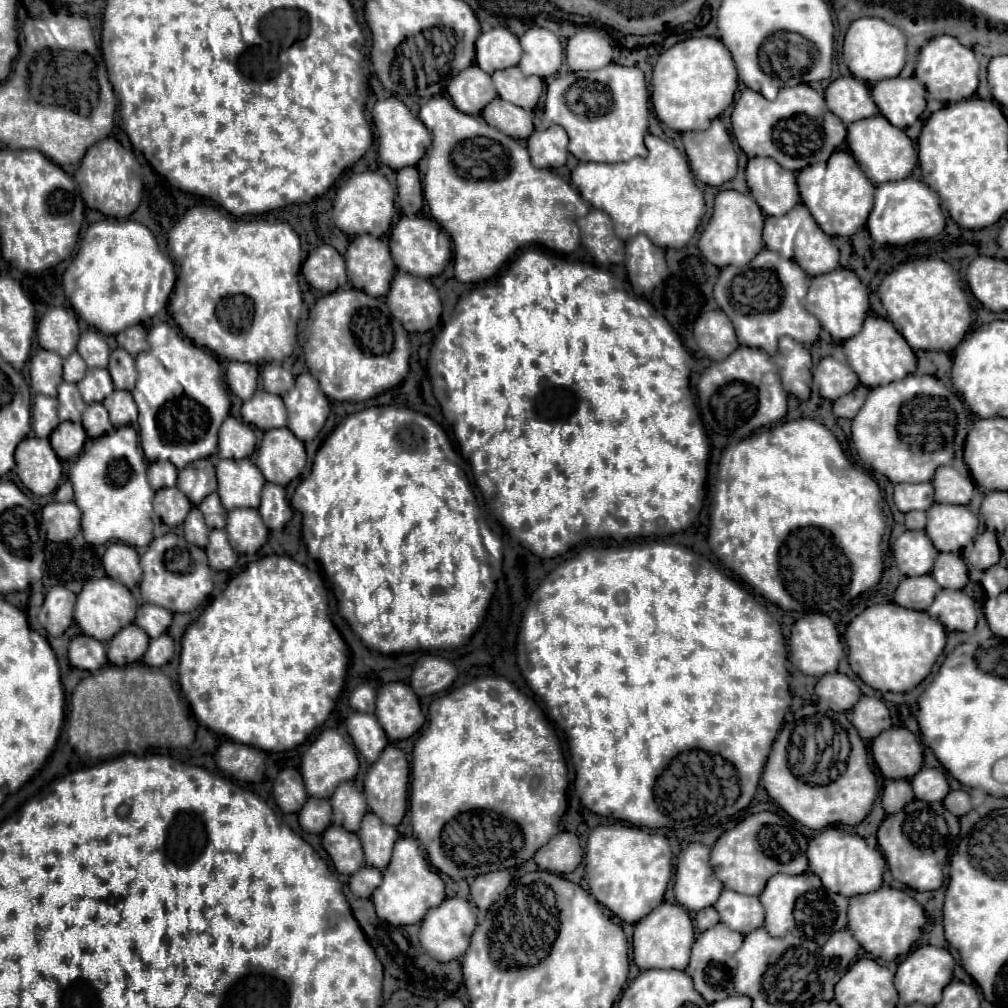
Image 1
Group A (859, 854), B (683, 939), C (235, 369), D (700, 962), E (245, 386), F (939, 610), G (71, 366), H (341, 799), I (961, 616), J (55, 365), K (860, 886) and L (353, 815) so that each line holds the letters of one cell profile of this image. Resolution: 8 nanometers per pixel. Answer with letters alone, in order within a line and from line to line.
A K
B
C E
D
F I
G
H L
J

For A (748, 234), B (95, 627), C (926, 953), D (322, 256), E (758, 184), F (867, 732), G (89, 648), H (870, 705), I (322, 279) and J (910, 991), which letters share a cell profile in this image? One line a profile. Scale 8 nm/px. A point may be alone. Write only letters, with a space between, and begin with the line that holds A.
A
B
C J
D I
E
F H
G

